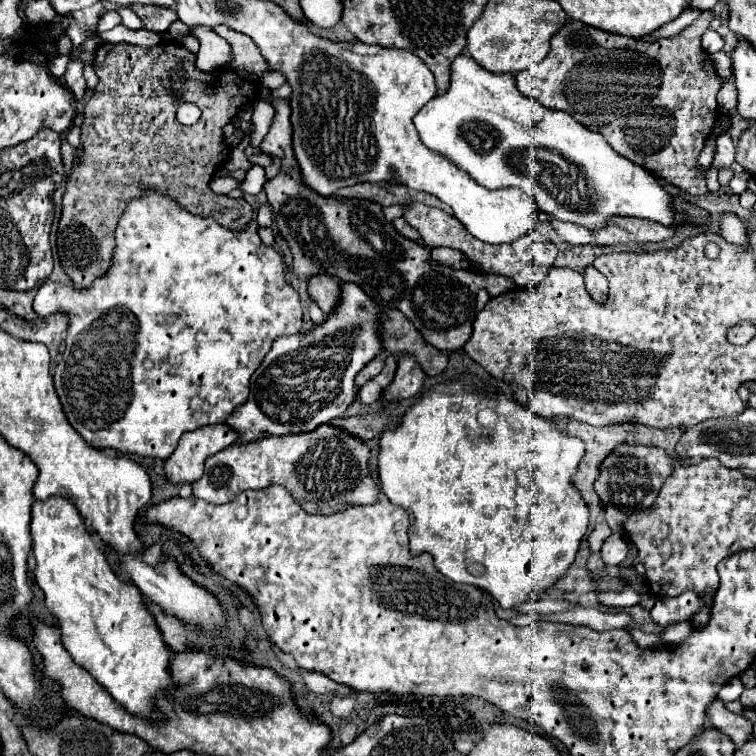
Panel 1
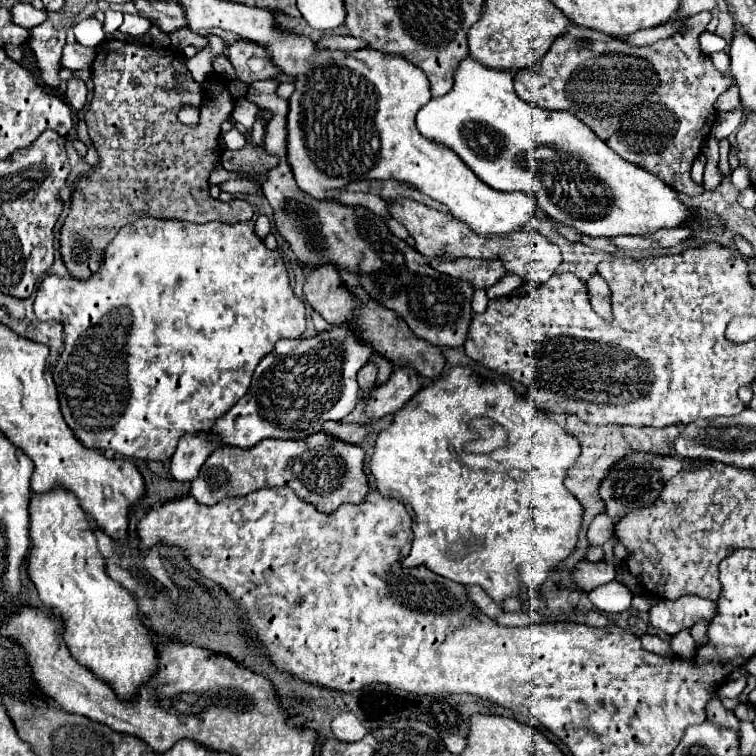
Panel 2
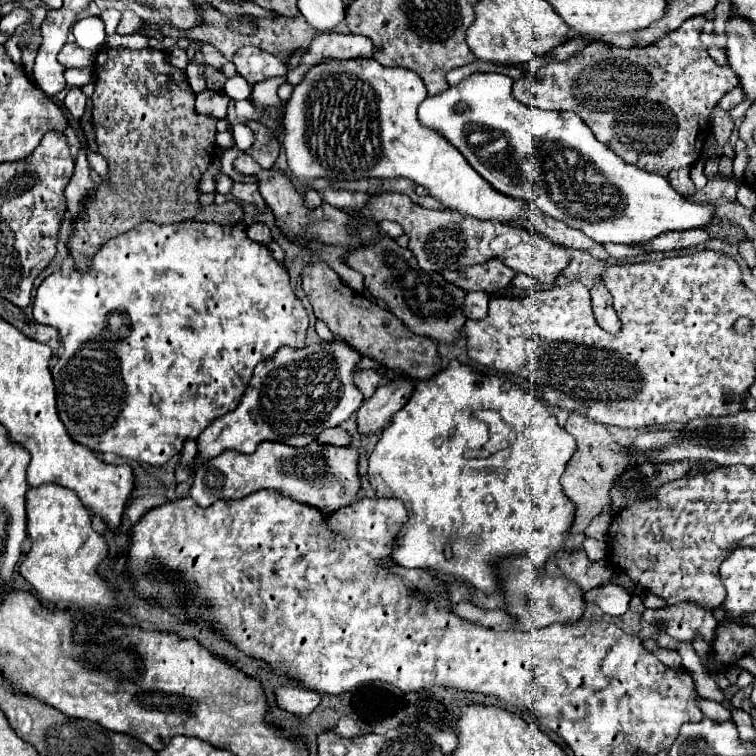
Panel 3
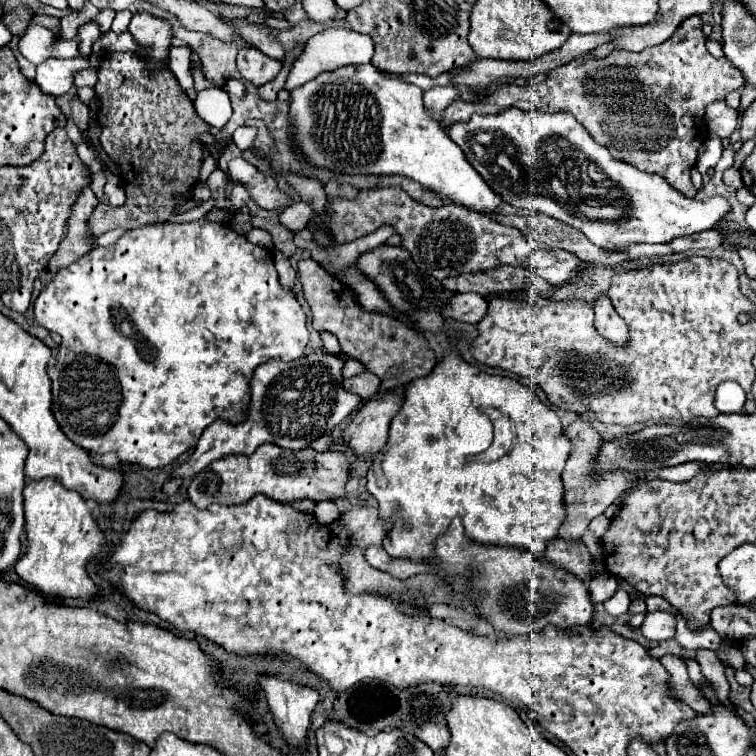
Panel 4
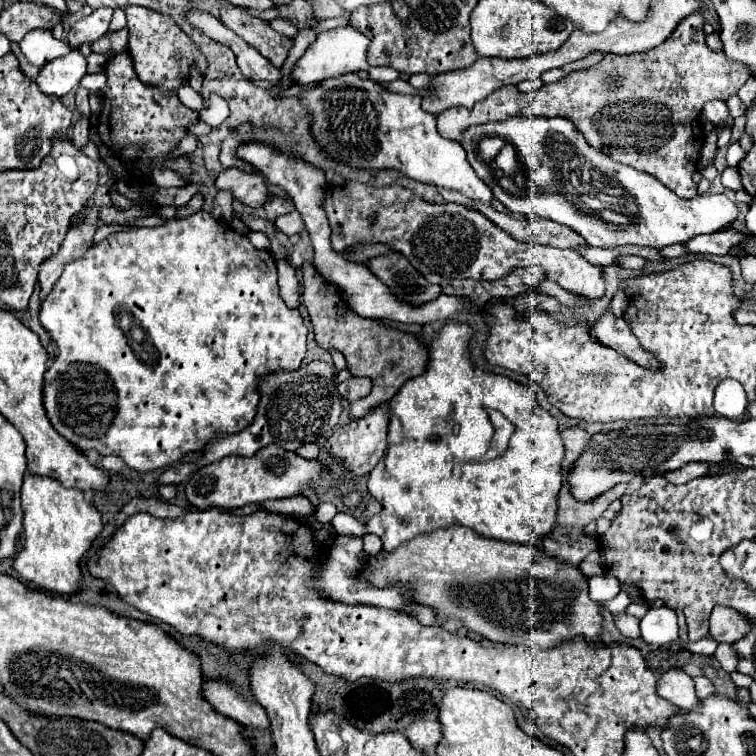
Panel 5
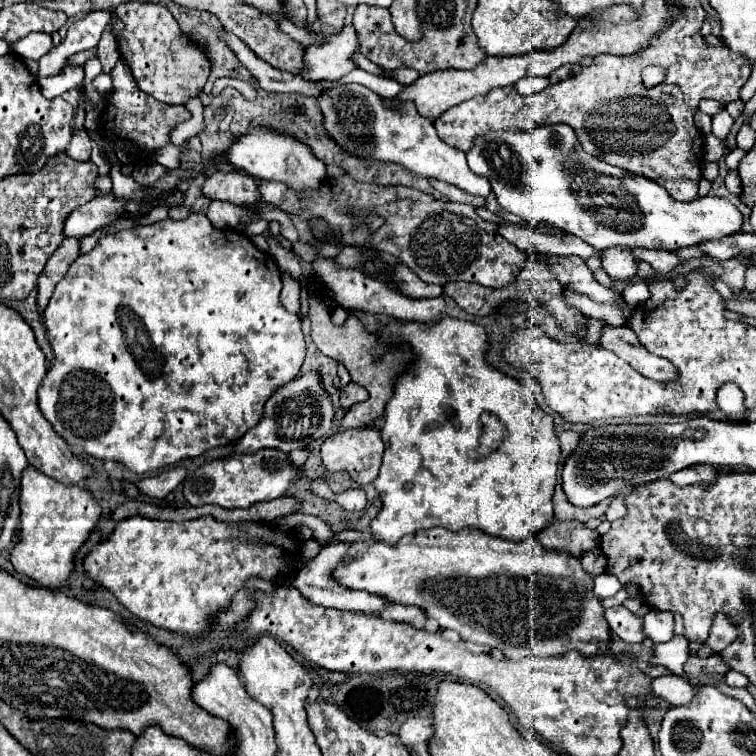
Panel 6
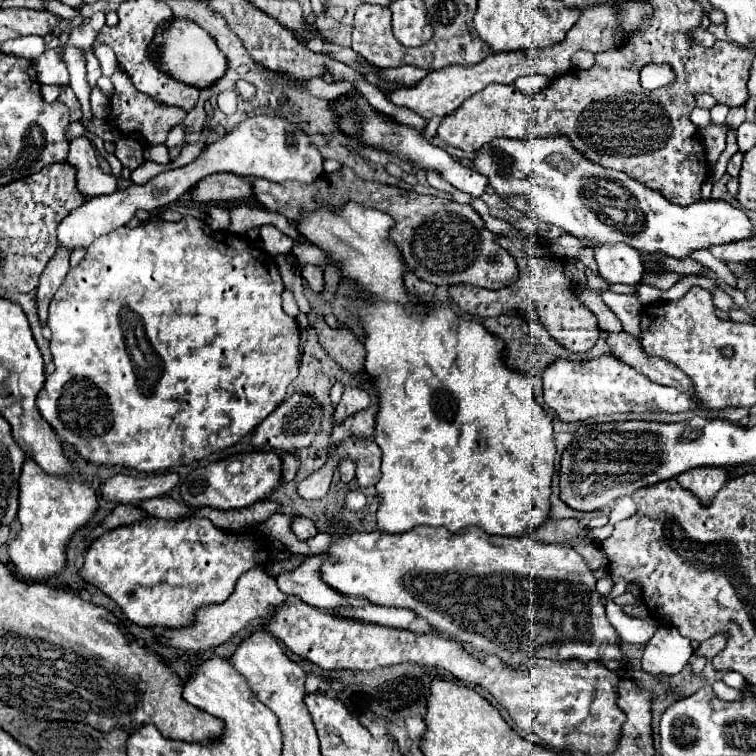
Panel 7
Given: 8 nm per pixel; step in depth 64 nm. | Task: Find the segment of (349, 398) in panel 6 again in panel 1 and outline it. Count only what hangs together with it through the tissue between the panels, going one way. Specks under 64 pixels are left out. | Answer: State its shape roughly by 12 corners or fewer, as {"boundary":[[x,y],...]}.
{"boundary":[[384,356],[374,358],[358,372],[356,384],[364,386],[384,366]]}

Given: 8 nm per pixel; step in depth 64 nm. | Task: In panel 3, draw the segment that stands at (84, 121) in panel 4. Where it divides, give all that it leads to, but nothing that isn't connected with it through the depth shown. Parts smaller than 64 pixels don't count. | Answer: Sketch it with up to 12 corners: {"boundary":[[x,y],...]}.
{"boundary":[[70,88],[64,100],[72,118],[80,122],[86,110],[86,96]]}

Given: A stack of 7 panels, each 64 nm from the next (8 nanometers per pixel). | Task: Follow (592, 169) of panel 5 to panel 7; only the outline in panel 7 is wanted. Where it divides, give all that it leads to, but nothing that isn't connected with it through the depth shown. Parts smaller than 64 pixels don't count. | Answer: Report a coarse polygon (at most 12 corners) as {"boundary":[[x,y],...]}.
{"boundary":[[564,136],[476,150],[500,196],[588,242],[688,258],[754,238],[724,200],[670,204]]}

